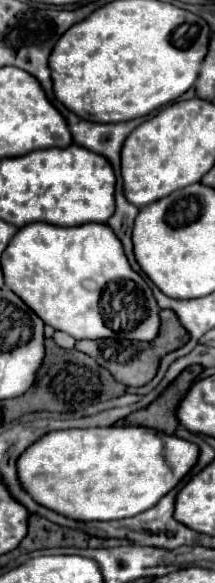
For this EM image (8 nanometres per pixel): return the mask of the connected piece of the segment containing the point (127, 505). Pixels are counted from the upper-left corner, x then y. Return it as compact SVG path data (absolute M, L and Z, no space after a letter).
M143 426L71 428L41 436L17 460L23 490L41 506L73 520L121 520L155 506L197 462L199 448Z

